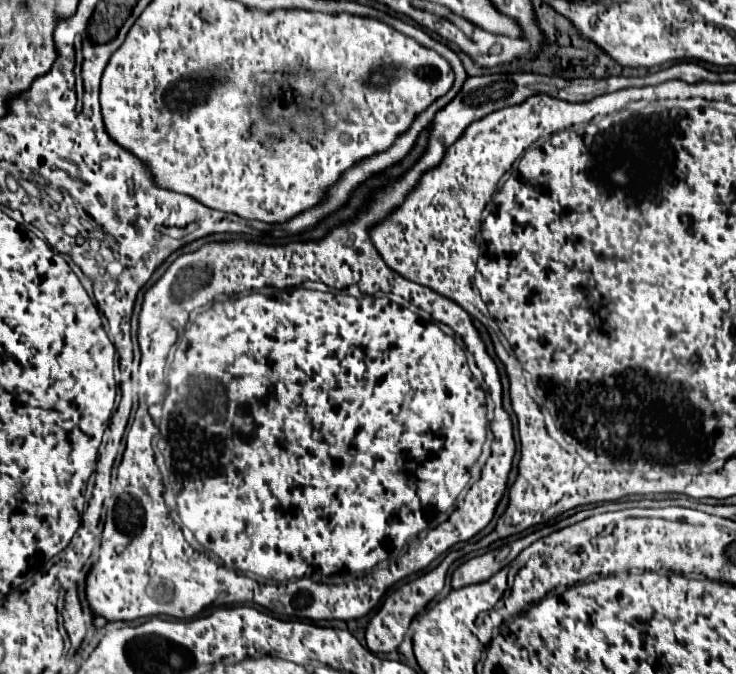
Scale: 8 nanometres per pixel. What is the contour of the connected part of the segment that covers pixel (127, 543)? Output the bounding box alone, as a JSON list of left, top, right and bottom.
[85,212,515,622]

